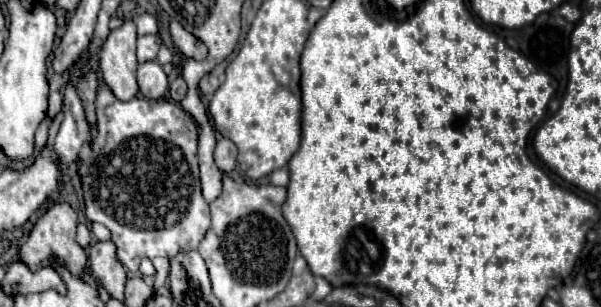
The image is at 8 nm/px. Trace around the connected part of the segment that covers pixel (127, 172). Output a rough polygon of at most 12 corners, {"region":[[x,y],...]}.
{"region":[[96,98],[86,216],[116,258],[198,250],[198,126],[180,104]]}

